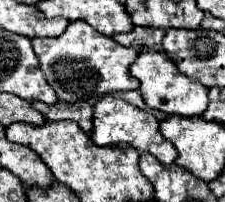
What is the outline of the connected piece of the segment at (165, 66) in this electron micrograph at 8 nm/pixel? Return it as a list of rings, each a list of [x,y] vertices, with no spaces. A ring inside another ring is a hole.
[[[143,49],[135,63],[129,67],[131,75],[139,79],[143,101],[151,109],[159,109],[167,115],[183,115],[183,117],[199,117],[207,109],[207,87],[203,83],[197,83],[195,79],[189,79],[181,71],[177,71],[175,63],[163,49]]]

